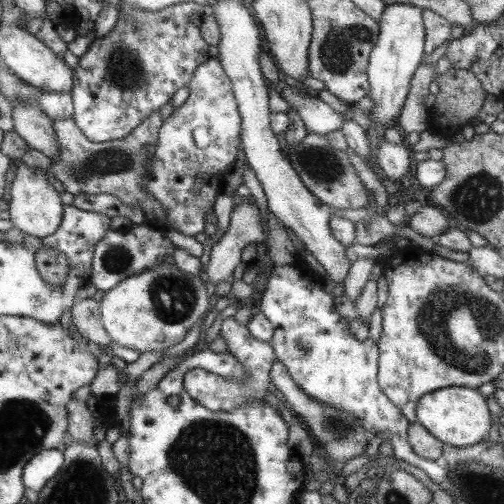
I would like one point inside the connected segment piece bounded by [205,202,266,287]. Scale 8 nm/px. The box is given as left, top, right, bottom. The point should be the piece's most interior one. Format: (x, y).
(245, 227)

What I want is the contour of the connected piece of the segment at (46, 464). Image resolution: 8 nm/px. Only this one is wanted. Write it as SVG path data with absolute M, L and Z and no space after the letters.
M56 448L38 452L25 463L24 483L25 488L39 492L50 478L53 478L63 464L62 452Z

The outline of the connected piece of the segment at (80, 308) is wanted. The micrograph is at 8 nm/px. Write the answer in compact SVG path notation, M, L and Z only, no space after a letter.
M92 298L76 300L70 308L70 330L83 341L91 341L106 349L111 343L101 324L100 304Z

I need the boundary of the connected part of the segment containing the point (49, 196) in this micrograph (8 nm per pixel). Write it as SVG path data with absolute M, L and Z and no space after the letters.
M21 165L9 187L10 201L7 205L8 219L12 222L13 227L37 239L47 238L57 230L62 220L62 208L64 207L59 199L59 193L47 183L44 174L47 175L45 171L38 168Z

